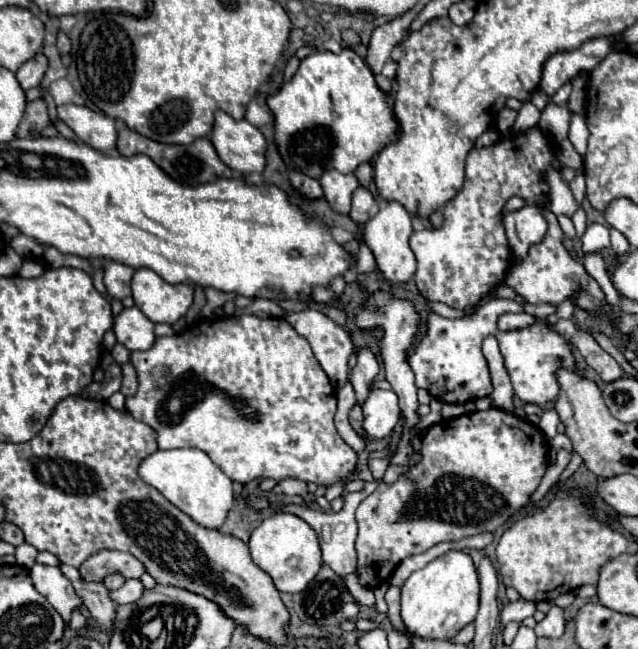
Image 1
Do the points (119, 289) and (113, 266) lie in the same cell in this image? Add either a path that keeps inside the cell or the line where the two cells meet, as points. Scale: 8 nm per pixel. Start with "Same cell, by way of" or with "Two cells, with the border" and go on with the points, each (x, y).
Same cell, by way of (110, 283)

